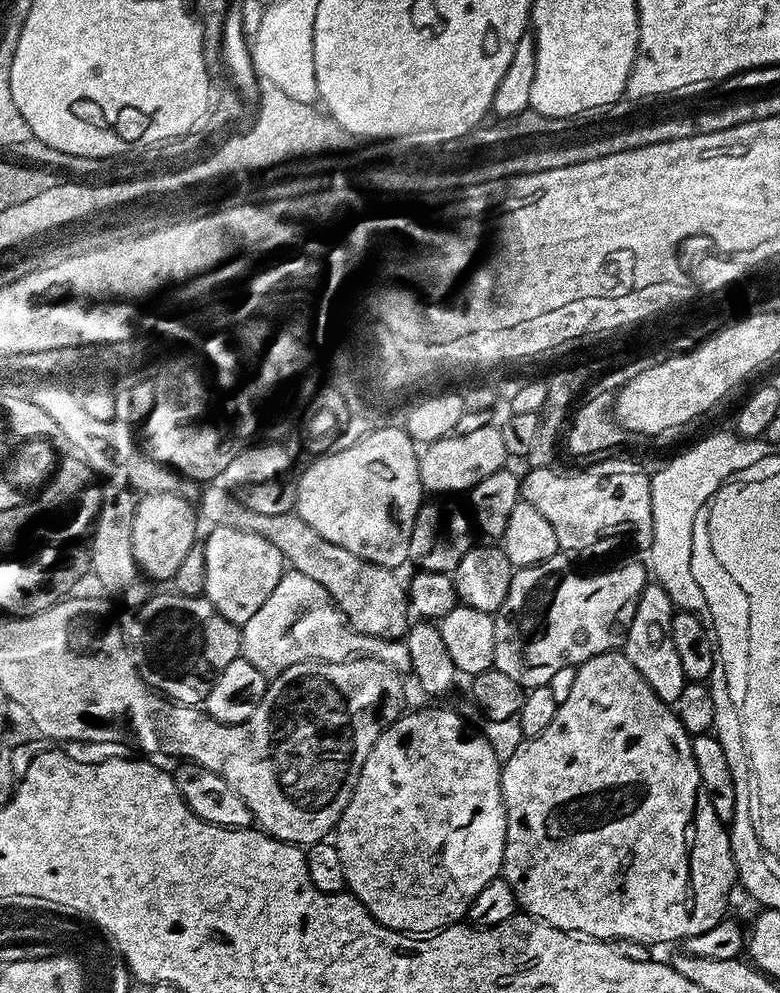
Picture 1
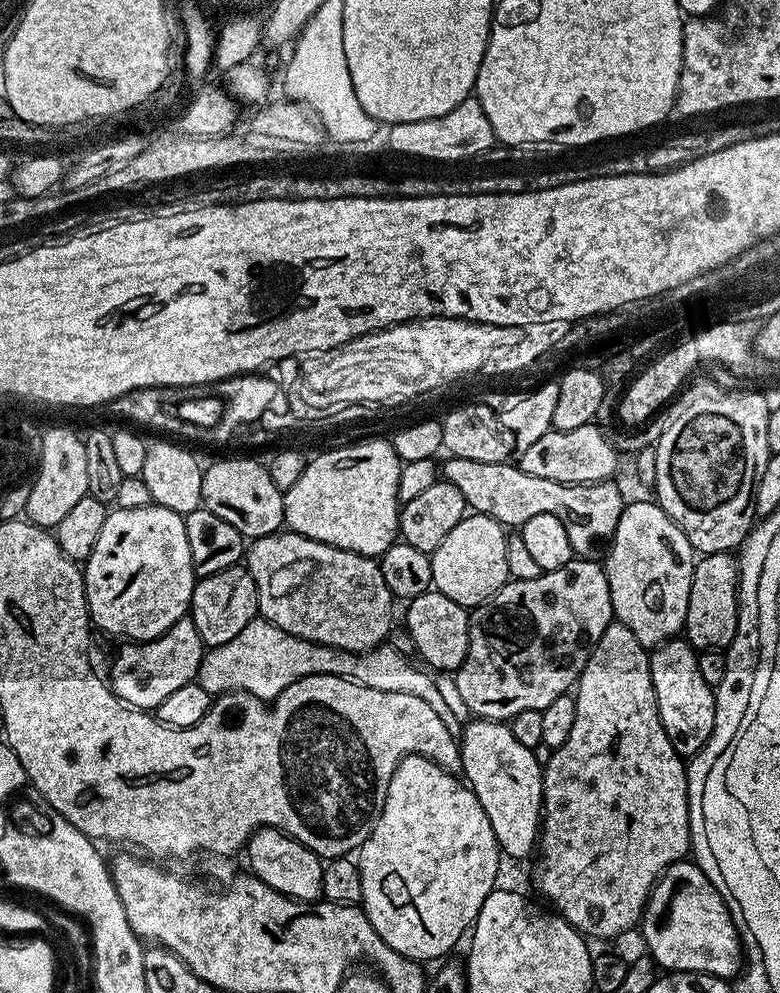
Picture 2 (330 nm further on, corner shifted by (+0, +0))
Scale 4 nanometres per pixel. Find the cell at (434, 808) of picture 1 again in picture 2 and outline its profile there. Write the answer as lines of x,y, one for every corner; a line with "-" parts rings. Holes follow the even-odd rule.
401,756
398,766
390,778
390,786
386,790
386,802
380,808
380,816
376,819
376,825
370,830
370,834
366,838
364,845
358,849
358,863
360,866
360,877
362,878
362,907
364,909
364,913
366,913
370,918
372,929
384,939
386,946
390,946
394,950
398,950
398,954
409,956
411,960
417,962
425,962
424,960
436,959
436,961
439,961
441,958
444,958
439,958
439,956
446,955
447,952
450,951
451,948
463,938
463,936
465,939
466,933
469,929
471,929
472,925
475,924
478,914
482,910
482,902
486,902
486,898
492,893
492,891
494,891
496,887
495,876
498,874
498,864
502,853
500,851
500,847
498,846
498,842
494,838
494,826
490,826
490,818
486,818
486,810
482,810
482,806
478,802
476,795
472,792
472,789
468,787
467,783
461,782
459,779
456,781
456,779
457,777
453,775
453,773
448,772
442,766
438,766
430,758
426,758
425,756

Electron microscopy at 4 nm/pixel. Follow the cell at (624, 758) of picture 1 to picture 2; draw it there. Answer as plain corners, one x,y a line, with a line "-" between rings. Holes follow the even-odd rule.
613,622
606,626
602,638
594,646
586,666
580,672
580,679
574,688
576,698
576,713
574,714
574,726
570,730
570,738
562,742
560,748
551,753
552,756
543,765
544,769
544,815
542,817
542,831
538,841
538,857
540,861
534,870
534,888
540,891
547,903
564,921
571,924
577,932
585,937
591,936
620,936
628,932
632,927
641,923
644,908
648,904
648,896
656,885
660,875
666,871
671,864
677,864
689,855
692,846
692,835
690,834
690,810
688,809
688,770
685,761
670,746
670,738
666,738
666,730
660,721
656,695
654,694
654,682
650,674
649,649
634,638
631,630
619,622

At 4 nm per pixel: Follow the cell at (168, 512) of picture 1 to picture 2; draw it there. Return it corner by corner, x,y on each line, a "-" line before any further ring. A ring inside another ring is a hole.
154,503
134,510
113,507
106,522
102,522
102,534
98,534
98,542
82,571
88,615
93,625
112,636
125,636
123,639
128,642
158,638
174,622
185,619
192,607
192,591
198,579
190,562
184,516

